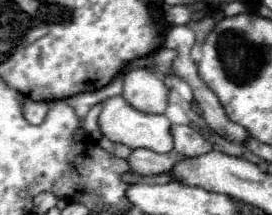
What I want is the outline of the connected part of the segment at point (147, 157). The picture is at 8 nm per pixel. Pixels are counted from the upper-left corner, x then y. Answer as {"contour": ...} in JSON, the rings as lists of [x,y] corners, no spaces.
{"contour":[[[135,149],[129,157],[129,167],[135,175],[159,175],[163,171],[169,171],[177,157],[173,153],[167,153],[167,155],[159,155],[155,151],[149,151],[149,149]]]}

